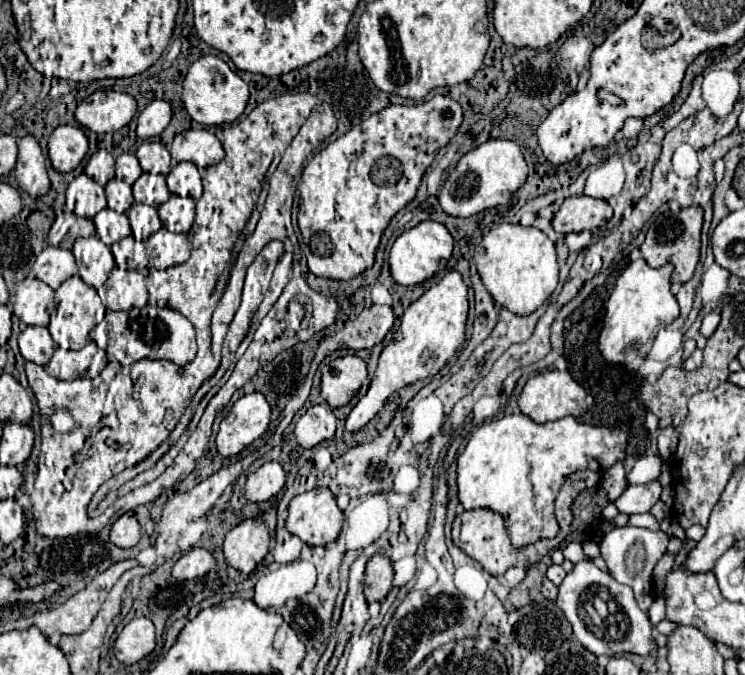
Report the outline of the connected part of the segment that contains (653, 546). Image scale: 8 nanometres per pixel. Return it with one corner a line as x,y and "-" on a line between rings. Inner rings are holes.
621,526
611,530
609,534
603,536
601,540
601,558
607,562
607,568
611,572
611,576
633,588
635,592
635,600
639,604
639,608
643,612
649,610
651,602
653,602
653,584
651,584
651,572
655,568
655,564
659,562
659,558
665,554
667,550
667,542
669,536
665,532
651,532
647,528
635,528
635,526

